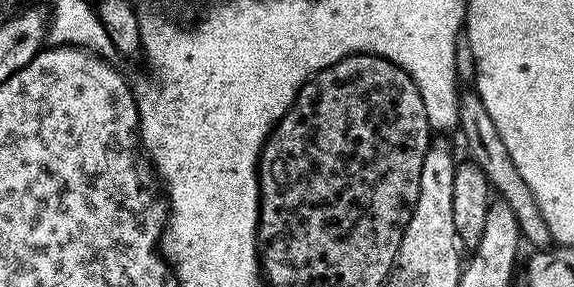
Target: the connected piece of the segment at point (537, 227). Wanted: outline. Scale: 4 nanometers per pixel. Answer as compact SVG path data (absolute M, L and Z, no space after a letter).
M463 92L459 99L459 121L457 128L462 131L462 137L466 140L466 147L470 151L472 161L482 169L491 190L501 197L516 214L516 221L520 223L522 231L522 240L527 246L531 245L531 250L546 251L551 248L552 238L548 229L548 223L544 221L542 209L536 203L536 195L532 195L532 187L528 187L528 183L524 183L520 171L516 171L516 163L512 163L512 155L508 155L508 147L504 147L504 139L500 139L500 131L496 131L496 123L492 123L492 115L488 115L488 107L484 107L484 103L479 99L477 92Z

